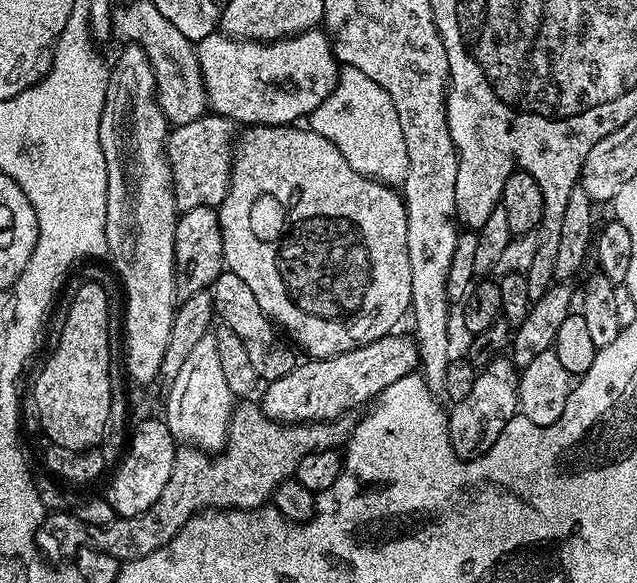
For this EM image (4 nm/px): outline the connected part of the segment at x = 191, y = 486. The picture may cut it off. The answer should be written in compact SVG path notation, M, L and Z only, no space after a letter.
M237 404L233 408L232 418L228 424L228 444L221 452L209 456L203 449L177 448L174 469L170 471L170 481L166 483L162 495L158 495L158 503L154 503L154 507L142 511L142 515L117 517L108 525L87 525L79 521L72 511L49 512L36 528L36 548L52 563L67 562L64 561L67 557L68 560L75 558L77 551L82 547L106 551L106 555L114 555L114 559L122 563L142 559L158 551L166 543L170 543L170 539L178 535L178 531L192 518L193 513L205 509L258 509L262 505L269 504L272 500L272 492L295 474L298 463L302 463L306 455L319 449L335 449L343 446L352 436L356 422L357 418L352 413L344 413L331 423L281 423L270 420L259 404Z

